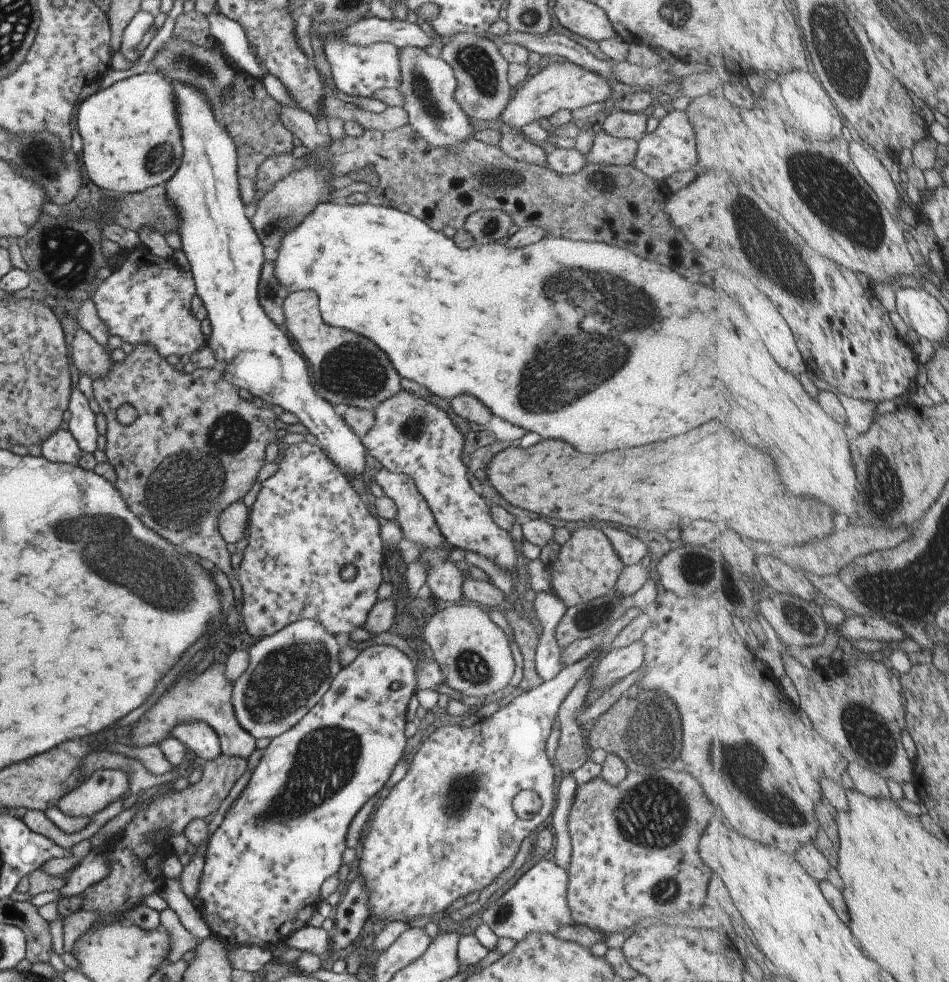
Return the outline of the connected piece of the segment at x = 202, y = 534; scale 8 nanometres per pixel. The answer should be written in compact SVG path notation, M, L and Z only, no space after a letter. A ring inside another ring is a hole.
M135 345L130 354L125 355L121 364L114 364L112 361L112 368L110 372L101 379L93 379L93 397L97 402L101 414L106 418L106 447L103 451L107 463L115 470L116 482L114 487L120 492L123 500L128 505L130 511L154 533L157 533L161 538L169 541L172 545L176 545L185 550L188 554L199 557L202 562L207 562L209 565L219 569L228 578L228 583L232 590L234 599L243 603L243 594L236 576L231 573L229 564L230 555L225 549L225 543L222 542L221 535L217 530L216 520L220 512L228 507L231 503L241 501L245 493L250 489L253 484L253 478L257 471L263 464L265 446L273 443L275 439L281 437L281 432L275 429L273 420L277 419L270 410L270 406L265 405L263 408L257 408L253 400L247 398L245 395L239 393L225 377L220 376L220 367L213 369L195 369L190 374L185 374L183 371L176 372L173 366L167 364L165 359L156 353L149 345ZM121 404L130 404L137 411L137 418L135 421L128 425L123 426L115 419L115 410Z

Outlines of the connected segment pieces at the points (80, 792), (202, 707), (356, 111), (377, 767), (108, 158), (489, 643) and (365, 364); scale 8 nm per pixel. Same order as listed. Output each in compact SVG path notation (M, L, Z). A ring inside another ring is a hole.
M96 769L83 782L57 799L56 806L61 814L69 818L91 817L125 793L129 779L122 770Z
M217 661L208 667L194 674L191 670L179 674L179 678L165 690L147 708L147 712L140 717L135 724L132 724L130 744L132 746L157 746L166 738L171 737L170 732L178 725L186 721L203 723L212 731L215 731L220 742L220 752L223 755L240 756L247 760L248 756L255 749L254 738L245 732L235 718L230 696L232 695L232 684L223 675L224 664Z
M352 106L350 108L354 118L353 122L363 130L390 131L407 122L407 113L401 107L387 107L380 113L372 113Z
M375 644L358 652L355 659L341 667L333 676L330 687L327 692L321 696L314 704L289 730L270 739L264 748L264 753L257 762L246 787L231 802L229 808L221 820L217 829L209 836L207 846L204 852L204 861L199 880L197 882L197 892L195 892L195 910L199 913L201 920L209 929L213 938L221 941L225 946L249 945L262 949L271 950L277 944L283 943L283 940L299 930L311 916L311 913L320 902L320 892L322 882L330 876L337 875L341 870L341 856L346 846L345 830L348 830L351 819L357 814L357 811L370 796L379 792L383 784L387 782L391 770L403 759L403 750L405 750L405 736L403 735L403 726L405 726L405 709L407 702L416 690L416 672L409 661L409 658L396 647L387 644ZM399 682L399 690L391 690L389 684Z
M151 70L89 95L77 108L76 124L82 142L81 162L91 182L121 195L165 184L182 155L176 114L170 84Z
M465 601L451 603L447 608L429 616L423 627L423 646L429 656L438 664L443 682L451 690L462 695L478 696L489 699L499 698L500 691L506 686L513 674L513 658L504 632L492 621L487 609Z
M313 291L287 294L281 310L284 316L282 329L304 358L314 389L329 404L347 404L371 412L384 398L394 395L400 389L401 377L378 346L364 336L326 325L322 321Z

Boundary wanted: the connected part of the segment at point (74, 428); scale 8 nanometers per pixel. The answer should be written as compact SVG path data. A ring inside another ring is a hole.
M71 386L70 391L67 408L71 413L68 421L69 434L76 440L83 453L92 453L97 450L95 440L97 440L98 435L95 431L94 414L87 405L88 400L77 387Z

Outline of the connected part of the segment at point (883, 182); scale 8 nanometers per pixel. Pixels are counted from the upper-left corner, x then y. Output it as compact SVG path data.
M853 141L850 143L851 158L863 178L879 195L879 198L888 206L891 212L895 212L899 201L901 201L899 190L897 190L891 174L883 166L883 162L877 156L873 156L869 149L870 146L865 145L863 142Z

